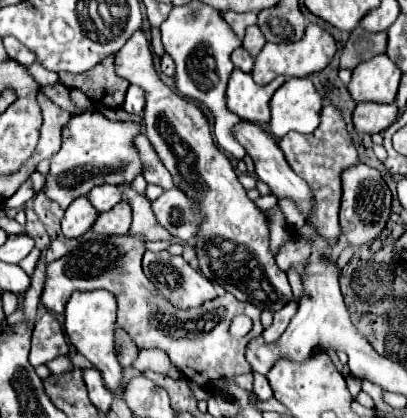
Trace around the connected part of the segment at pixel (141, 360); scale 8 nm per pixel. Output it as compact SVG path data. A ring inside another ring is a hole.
M140 350L136 362L132 364L136 370L144 372L144 370L154 370L154 372L162 372L162 374L168 374L170 378L178 380L182 378L182 374L168 362L168 356L160 350Z

